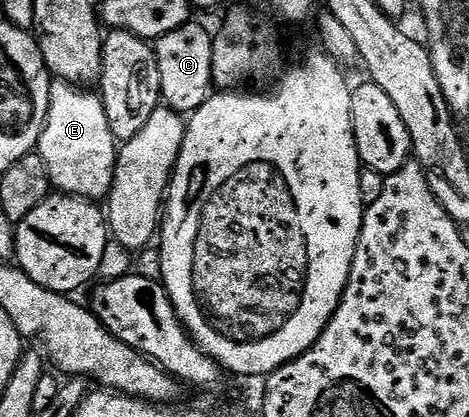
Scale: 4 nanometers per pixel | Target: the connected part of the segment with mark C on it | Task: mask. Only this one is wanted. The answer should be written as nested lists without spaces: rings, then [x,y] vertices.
[[[191,22],[164,34],[152,44],[160,66],[160,86],[165,107],[183,114],[193,114],[212,95],[214,82],[214,36],[202,24]]]

